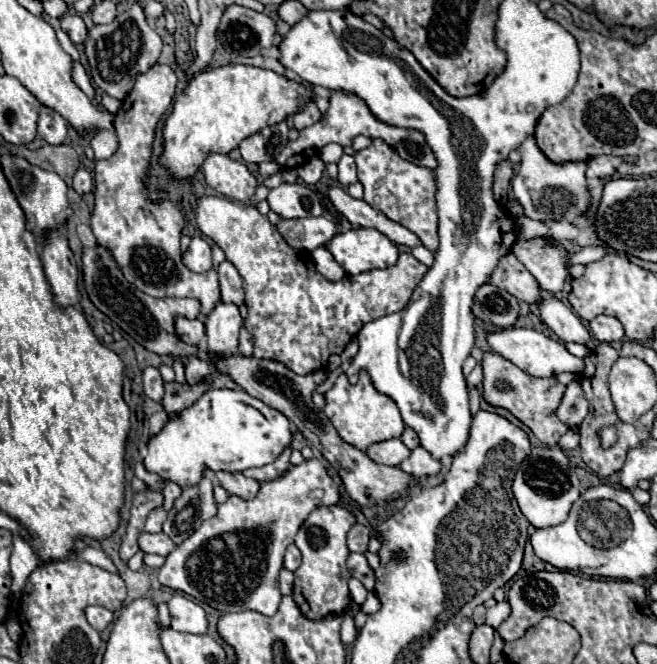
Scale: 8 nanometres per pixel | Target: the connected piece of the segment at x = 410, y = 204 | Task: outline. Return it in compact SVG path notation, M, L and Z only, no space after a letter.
M372 140L372 144L356 152L358 180L364 186L364 200L380 210L386 218L402 224L414 232L422 244L430 250L438 250L438 212L436 212L436 180L434 172L418 164L410 164L398 156L392 146L386 146L382 140Z

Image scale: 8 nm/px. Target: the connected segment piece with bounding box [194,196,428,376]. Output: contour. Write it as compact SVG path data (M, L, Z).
M202 196L194 204L194 216L196 228L224 250L226 260L236 266L244 280L248 306L248 318L244 322L244 328L254 338L254 358L276 360L300 376L326 370L328 358L332 354L342 354L346 344L358 334L362 324L382 318L386 314L400 312L410 302L410 296L422 276L428 272L428 266L420 264L410 252L400 252L398 262L390 268L368 270L356 276L346 274L342 280L330 282L314 268L310 252L290 248L280 232L268 222L268 218L250 204L238 204L220 196Z

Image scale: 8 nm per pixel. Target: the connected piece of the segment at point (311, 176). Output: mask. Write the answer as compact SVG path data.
M314 156L310 158L306 164L298 166L298 176L306 182L306 184L316 184L320 178L322 178L322 172L324 172L326 164L320 156Z

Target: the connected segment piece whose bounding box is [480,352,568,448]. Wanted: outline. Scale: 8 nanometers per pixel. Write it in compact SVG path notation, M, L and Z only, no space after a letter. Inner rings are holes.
M484 352L482 356L482 372L484 372L484 392L482 392L482 398L490 404L490 406L496 406L496 408L504 408L508 412L512 412L522 424L526 424L534 436L546 444L546 446L556 446L560 436L568 430L566 424L562 424L558 418L556 418L556 408L564 396L564 390L566 386L556 382L554 378L536 378L536 376L530 376L526 372L522 372L518 366L514 366L510 360L502 358L500 354L496 352ZM502 378L506 382L510 382L510 386L514 388L512 392L500 392L494 388L494 382Z

